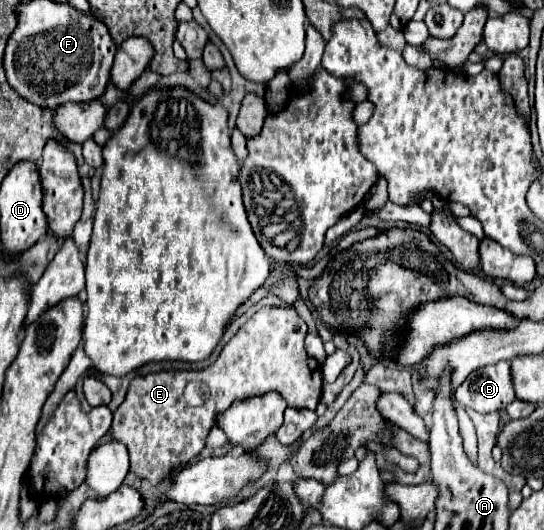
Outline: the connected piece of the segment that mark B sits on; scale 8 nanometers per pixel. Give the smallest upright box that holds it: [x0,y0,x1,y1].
[455,362,515,414]

